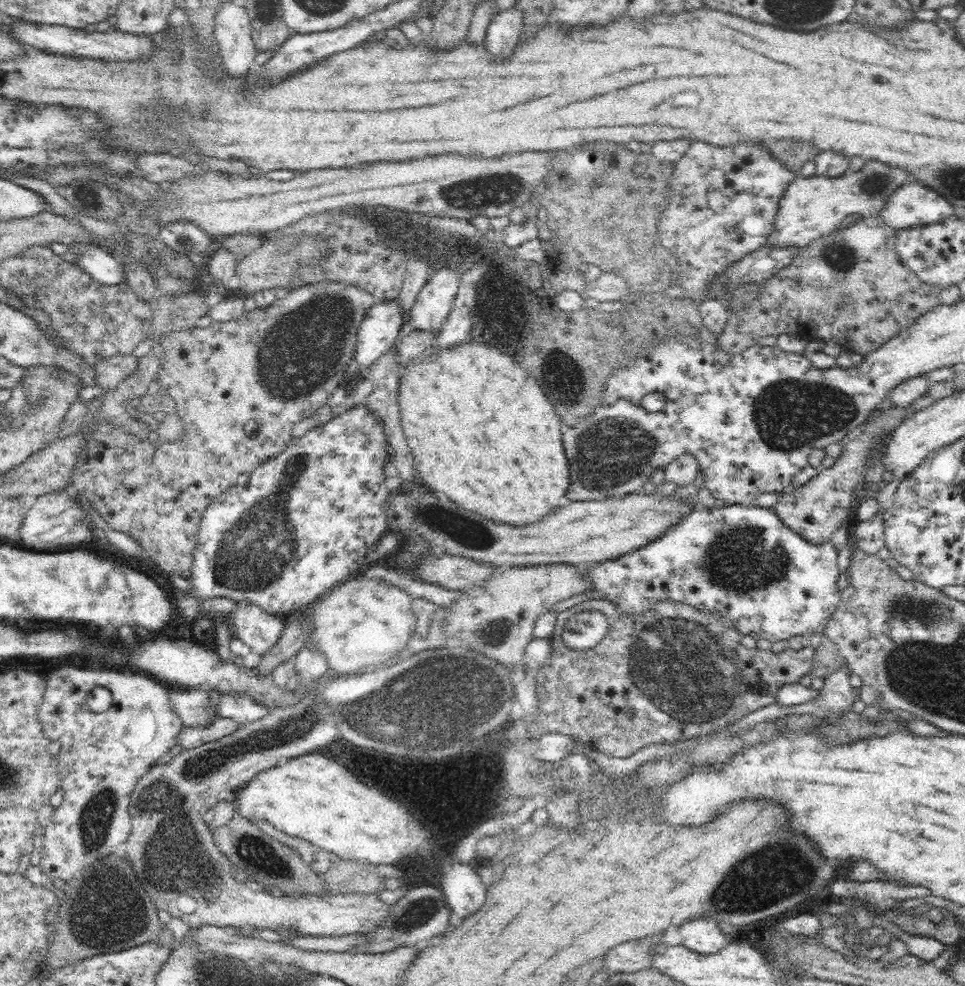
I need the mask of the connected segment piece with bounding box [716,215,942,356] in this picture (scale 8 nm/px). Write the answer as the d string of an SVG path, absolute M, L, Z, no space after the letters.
M879 215L863 216L860 221L843 229L836 228L832 234L820 236L800 248L798 256L792 258L789 266L762 285L758 296L748 302L746 310L730 314L722 334L716 337L718 348L733 355L753 346L763 336L788 334L808 341L818 338L835 340L842 348L868 356L940 303L938 296L942 288L925 284L916 272L902 263L896 246L896 232Z

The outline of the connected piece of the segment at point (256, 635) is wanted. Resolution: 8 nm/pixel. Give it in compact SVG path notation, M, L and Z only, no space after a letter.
M248 600L236 602L234 611L225 616L233 626L236 638L260 656L266 655L276 645L285 628L280 618Z

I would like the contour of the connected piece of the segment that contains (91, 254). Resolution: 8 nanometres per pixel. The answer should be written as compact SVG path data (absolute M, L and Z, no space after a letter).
M74 244L70 248L77 254L80 267L94 281L104 285L118 285L127 280L126 267L110 250L104 250L95 244Z

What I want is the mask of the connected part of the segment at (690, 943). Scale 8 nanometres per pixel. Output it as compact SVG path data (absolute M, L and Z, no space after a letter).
M706 918L686 922L679 932L686 948L704 955L715 954L728 944L717 922Z

